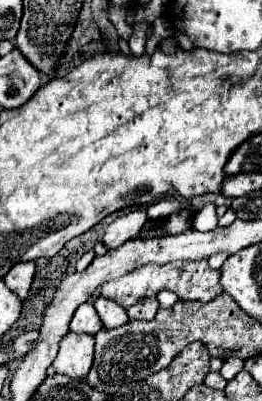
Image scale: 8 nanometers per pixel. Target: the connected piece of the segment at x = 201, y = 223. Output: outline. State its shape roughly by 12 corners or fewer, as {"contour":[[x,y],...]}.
{"contour":[[207,204],[195,214],[194,229],[205,232],[218,226],[216,206]]}

